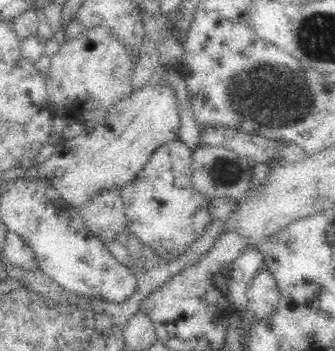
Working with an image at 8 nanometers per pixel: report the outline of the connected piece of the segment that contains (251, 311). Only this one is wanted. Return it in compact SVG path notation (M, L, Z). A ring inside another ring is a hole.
M269 267L263 268L253 277L247 289L248 308L243 320L263 320L276 308L280 301L279 283L275 281Z

